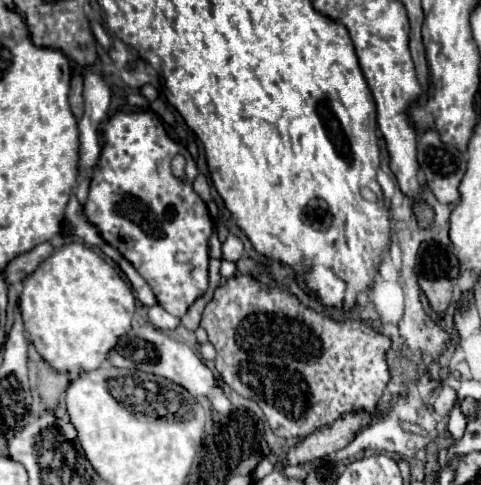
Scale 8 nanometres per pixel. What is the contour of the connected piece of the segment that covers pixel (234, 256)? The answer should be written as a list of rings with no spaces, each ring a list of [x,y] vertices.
[[[230,234],[228,240],[222,244],[222,252],[224,252],[224,260],[238,262],[240,256],[244,254],[244,242],[242,242],[238,236]]]

